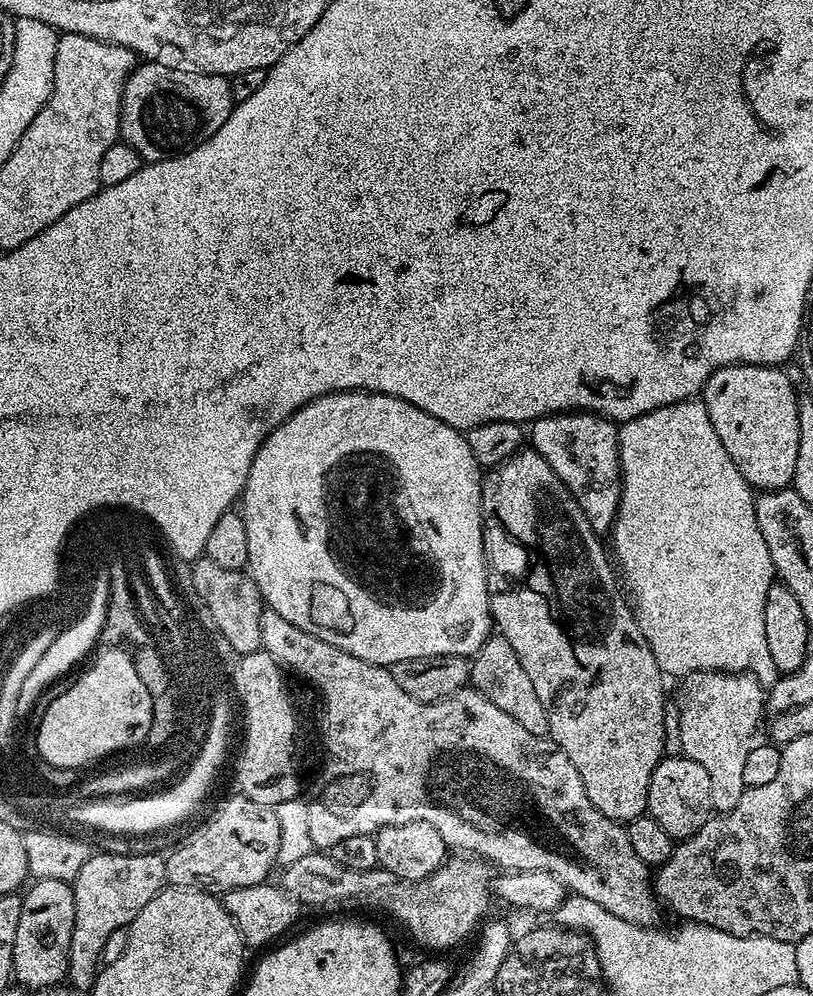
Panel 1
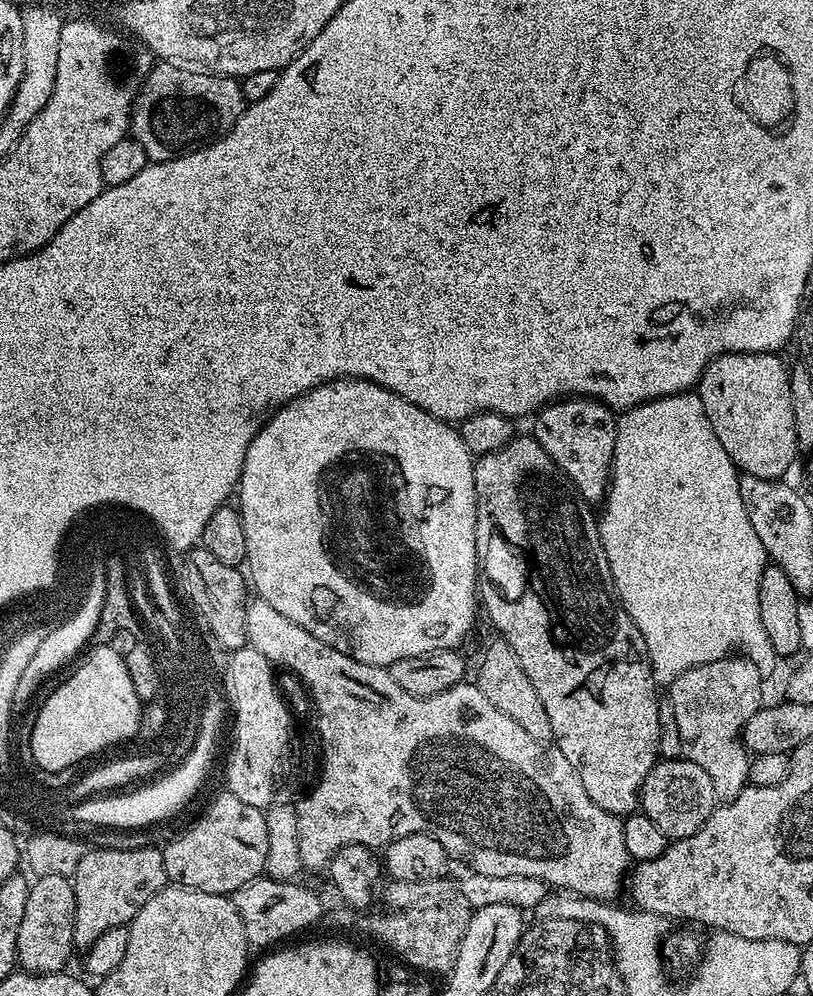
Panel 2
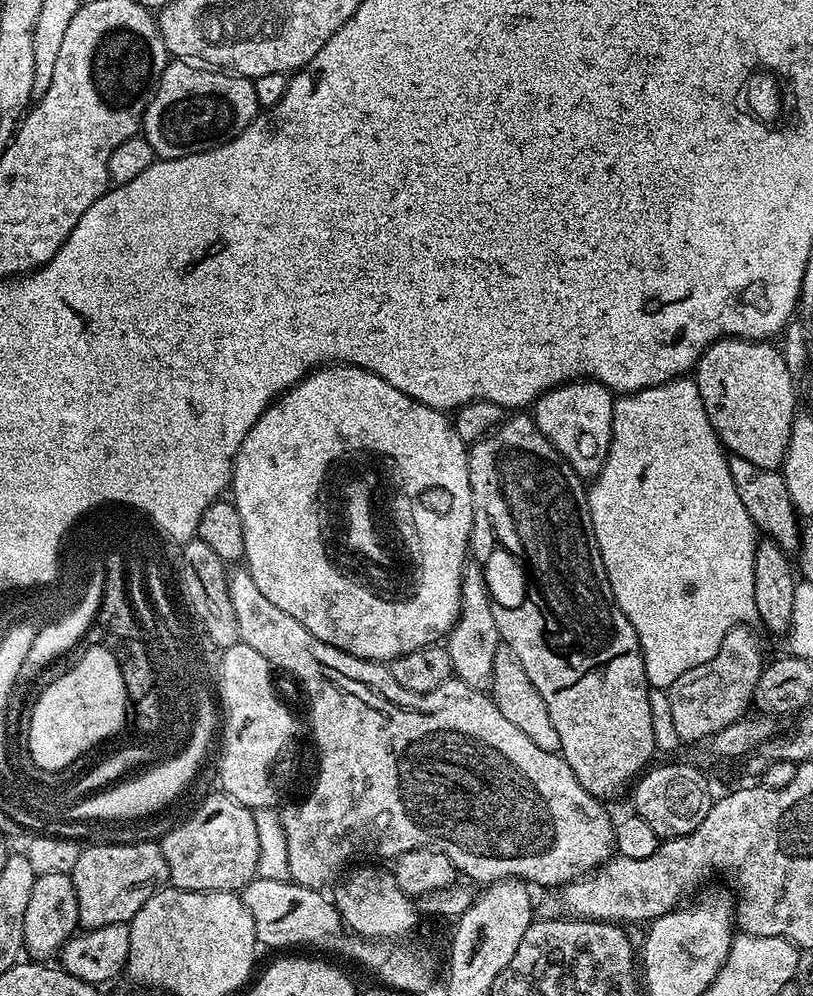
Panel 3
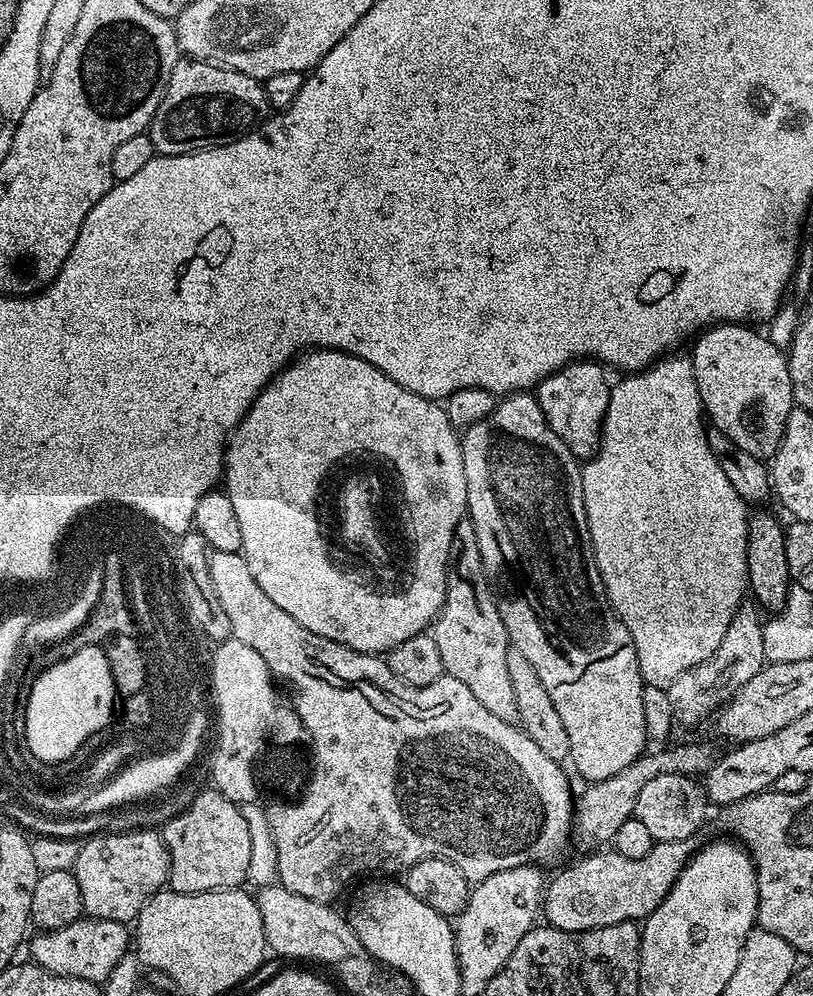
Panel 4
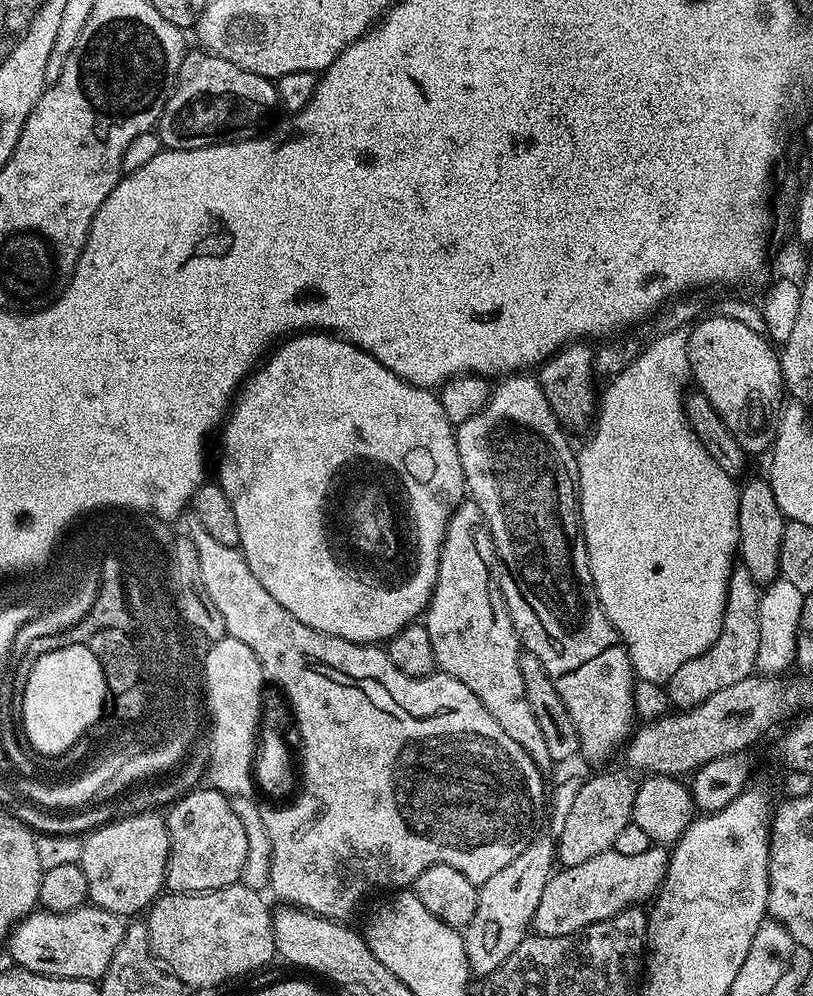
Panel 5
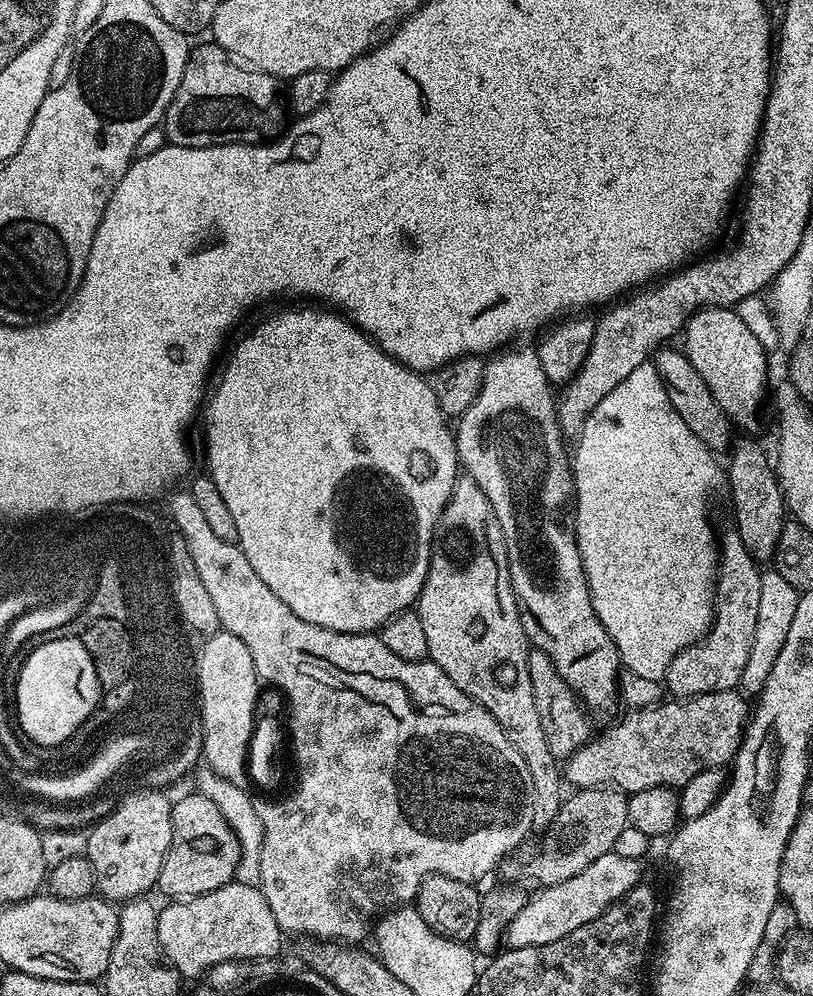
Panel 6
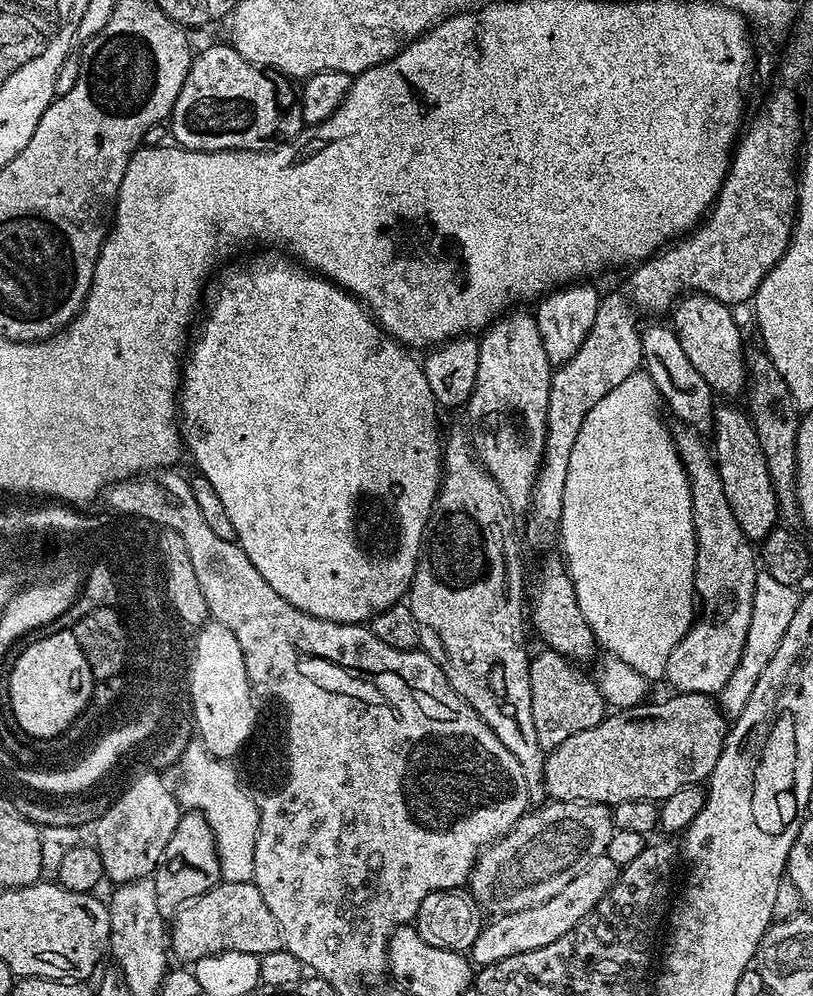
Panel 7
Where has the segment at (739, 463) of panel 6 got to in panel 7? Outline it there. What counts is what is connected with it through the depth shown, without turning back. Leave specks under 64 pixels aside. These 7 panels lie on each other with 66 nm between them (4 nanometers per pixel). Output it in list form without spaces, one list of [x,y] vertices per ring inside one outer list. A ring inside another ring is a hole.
[[[743,407],[715,409],[710,448],[714,453],[716,469],[722,478],[722,490],[726,490],[726,502],[730,502],[734,518],[738,518],[738,526],[742,526],[742,534],[746,534],[750,541],[763,542],[777,528],[780,511],[770,470],[766,470],[766,454],[762,454],[752,417]]]

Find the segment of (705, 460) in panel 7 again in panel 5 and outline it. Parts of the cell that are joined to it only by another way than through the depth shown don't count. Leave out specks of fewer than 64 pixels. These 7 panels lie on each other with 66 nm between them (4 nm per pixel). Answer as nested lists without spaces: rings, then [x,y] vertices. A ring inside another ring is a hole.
[[[742,566],[732,569],[732,576],[728,579],[728,597],[722,630],[710,646],[698,658],[690,658],[690,662],[682,662],[678,670],[670,677],[666,685],[668,699],[677,709],[693,708],[710,694],[718,694],[718,690],[726,690],[726,686],[734,686],[734,682],[742,682],[742,678],[756,672],[756,659],[758,658],[758,618],[761,585],[754,582],[750,570]]]

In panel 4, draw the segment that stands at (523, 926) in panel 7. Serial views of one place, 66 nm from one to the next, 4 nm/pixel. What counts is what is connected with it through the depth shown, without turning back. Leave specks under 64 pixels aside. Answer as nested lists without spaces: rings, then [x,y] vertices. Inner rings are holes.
[[[692,840],[678,842],[653,843],[646,858],[622,858],[615,850],[596,850],[593,856],[584,856],[577,864],[564,868],[553,880],[547,881],[542,893],[542,916],[551,927],[559,932],[585,932],[602,926],[614,926],[618,922],[643,921],[670,894],[674,882],[681,870],[692,858],[694,844]]]

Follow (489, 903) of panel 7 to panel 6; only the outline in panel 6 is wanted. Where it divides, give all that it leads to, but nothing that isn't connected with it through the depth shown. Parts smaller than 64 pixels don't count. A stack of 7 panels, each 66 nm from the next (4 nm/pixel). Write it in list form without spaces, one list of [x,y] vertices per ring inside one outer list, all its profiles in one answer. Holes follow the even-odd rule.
[[[607,786],[602,788],[582,788],[571,793],[560,805],[556,820],[543,833],[540,845],[532,852],[532,857],[524,864],[524,872],[532,880],[537,880],[537,885],[547,886],[566,882],[566,878],[574,878],[574,874],[582,874],[594,858],[602,858],[602,854],[611,852],[614,841],[622,830],[629,827],[628,814],[626,811],[625,793]]]

